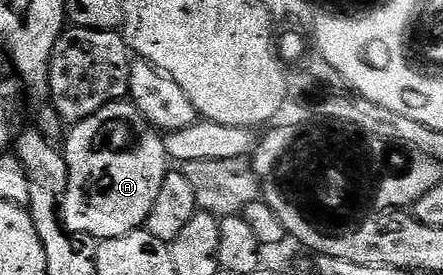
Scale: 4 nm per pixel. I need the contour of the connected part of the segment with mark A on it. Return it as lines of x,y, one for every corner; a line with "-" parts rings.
125,99
123,101
112,101
106,107
102,107
102,111
90,115
85,121
75,122
69,129
72,130
68,133
68,142
62,145
62,152
66,159
66,167
68,168
68,190
62,198
62,220
65,229
70,233
85,233
96,238
97,242
101,242
109,241
115,237
121,237
141,228
148,220
150,207
154,207
154,199
158,199
158,187
162,187
162,179
170,171
170,162
166,155
164,139
158,132
156,126
150,124
145,119
142,111
138,111
138,107
132,104
131,100

